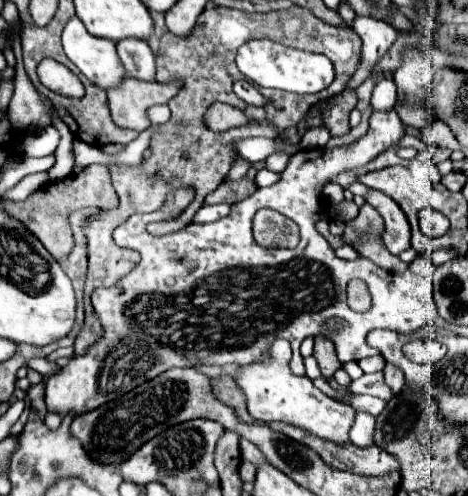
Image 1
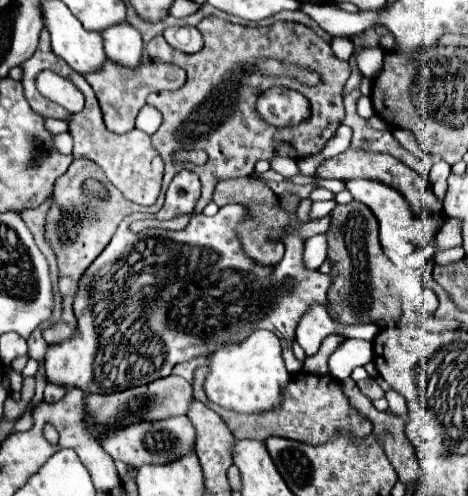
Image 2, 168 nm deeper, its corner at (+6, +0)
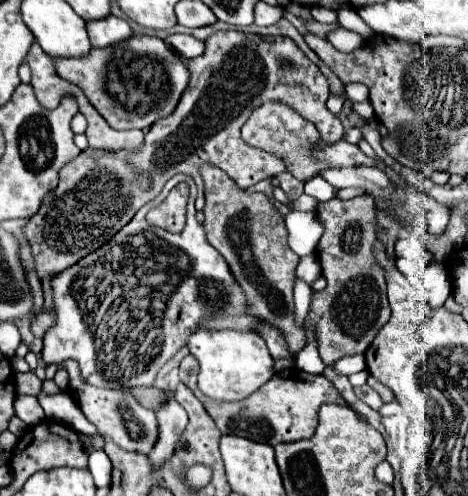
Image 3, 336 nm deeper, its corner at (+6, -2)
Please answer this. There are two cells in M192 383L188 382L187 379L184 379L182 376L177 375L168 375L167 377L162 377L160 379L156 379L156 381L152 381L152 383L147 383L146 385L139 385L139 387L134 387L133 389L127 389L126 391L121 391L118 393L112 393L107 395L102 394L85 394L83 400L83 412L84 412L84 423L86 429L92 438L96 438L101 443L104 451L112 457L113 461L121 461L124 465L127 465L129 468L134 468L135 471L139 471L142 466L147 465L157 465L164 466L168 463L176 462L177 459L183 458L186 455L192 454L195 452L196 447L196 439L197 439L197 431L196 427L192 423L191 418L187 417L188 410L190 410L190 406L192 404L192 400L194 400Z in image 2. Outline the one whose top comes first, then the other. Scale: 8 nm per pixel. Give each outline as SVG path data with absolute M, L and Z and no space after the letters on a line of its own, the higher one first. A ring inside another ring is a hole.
M171 374L167 377L156 379L156 381L152 381L152 383L139 385L139 387L134 387L133 389L127 389L126 391L118 393L107 395L85 394L83 400L84 423L92 438L99 440L100 434L108 434L109 431L123 430L123 428L129 427L135 423L161 422L161 419L187 415L194 398L192 383L188 382L188 380L184 379L182 376Z
M187 415L161 419L161 422L135 423L119 431L109 431L99 435L104 451L113 461L121 461L129 468L139 471L142 466L164 466L195 452L197 439L196 427Z

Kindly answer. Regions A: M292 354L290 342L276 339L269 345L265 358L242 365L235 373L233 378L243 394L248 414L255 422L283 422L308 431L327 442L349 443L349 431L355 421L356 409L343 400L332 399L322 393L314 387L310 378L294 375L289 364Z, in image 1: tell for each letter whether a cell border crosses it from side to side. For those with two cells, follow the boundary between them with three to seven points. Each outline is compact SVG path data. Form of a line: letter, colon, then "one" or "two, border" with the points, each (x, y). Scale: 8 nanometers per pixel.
A: one

